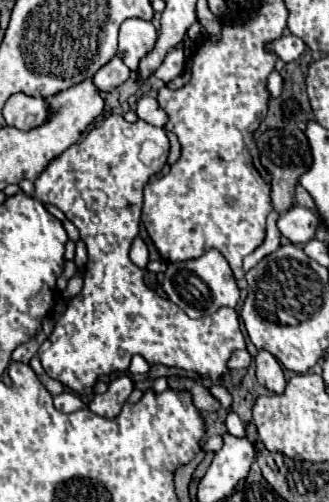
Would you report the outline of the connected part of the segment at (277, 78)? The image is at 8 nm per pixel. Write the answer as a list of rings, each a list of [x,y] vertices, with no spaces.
[[[273,71],[273,73],[269,75],[269,81],[267,81],[267,91],[269,91],[269,95],[271,95],[271,97],[281,95],[281,87],[283,87],[283,79],[281,79],[281,75],[279,75],[277,71]]]

